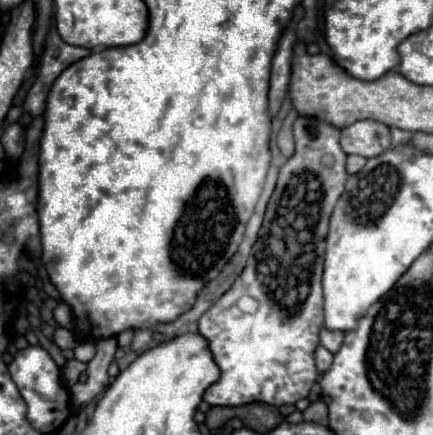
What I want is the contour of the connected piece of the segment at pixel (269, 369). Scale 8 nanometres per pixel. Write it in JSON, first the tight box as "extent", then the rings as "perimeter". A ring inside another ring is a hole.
{"extent":[198,117,348,407],"perimeter":[[[298,117],[294,121],[294,145],[296,145],[296,149],[294,149],[294,155],[280,167],[276,189],[274,189],[274,193],[272,193],[272,197],[268,201],[264,225],[260,229],[258,241],[252,247],[248,263],[246,263],[244,271],[236,277],[232,289],[226,291],[198,321],[198,333],[208,341],[208,349],[214,355],[214,361],[220,367],[220,371],[222,371],[220,379],[214,385],[210,385],[206,389],[206,393],[204,393],[204,401],[208,401],[210,405],[246,405],[246,403],[262,401],[262,403],[278,407],[278,405],[286,405],[286,403],[296,403],[298,399],[308,397],[312,385],[318,379],[318,369],[314,365],[314,349],[318,347],[318,331],[320,331],[320,327],[324,323],[324,311],[322,311],[322,305],[324,305],[324,299],[322,299],[322,263],[324,263],[324,255],[326,255],[326,235],[328,235],[328,229],[330,229],[330,215],[334,211],[336,201],[344,193],[346,179],[348,179],[348,173],[346,173],[346,157],[348,155],[342,151],[340,143],[338,143],[338,135],[340,135],[340,129],[330,125],[330,123],[326,123],[326,121],[322,121],[322,119]],[[242,299],[250,301],[250,305],[242,305]]]}

